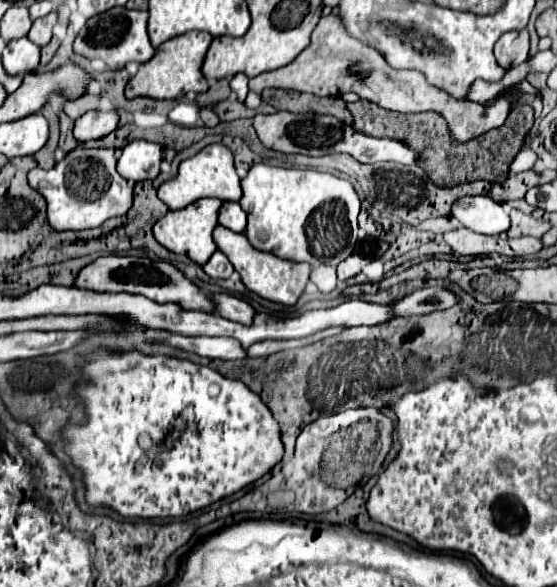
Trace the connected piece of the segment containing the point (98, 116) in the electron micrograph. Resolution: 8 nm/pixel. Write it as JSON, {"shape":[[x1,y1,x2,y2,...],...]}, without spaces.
{"shape":[[87,111,81,119,75,121,75,139,77,141,91,141,101,139,119,127,119,113,117,111]]}

